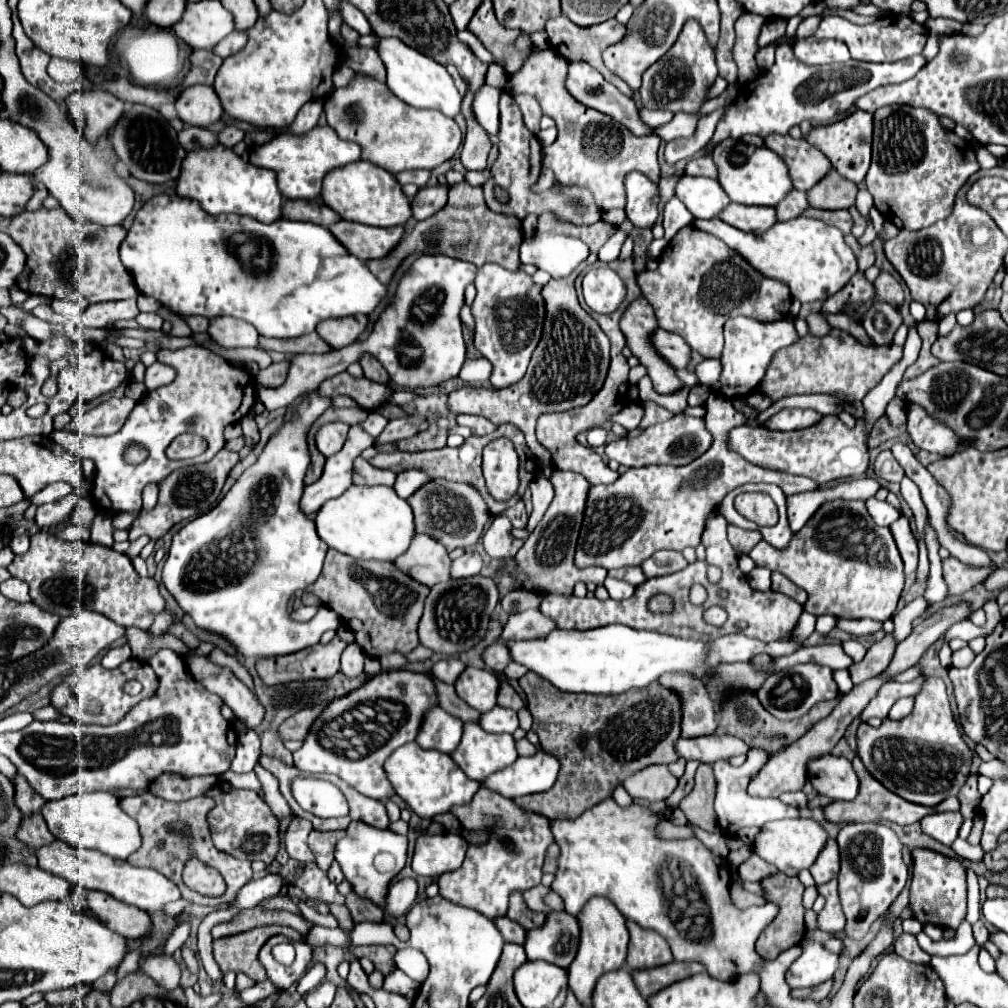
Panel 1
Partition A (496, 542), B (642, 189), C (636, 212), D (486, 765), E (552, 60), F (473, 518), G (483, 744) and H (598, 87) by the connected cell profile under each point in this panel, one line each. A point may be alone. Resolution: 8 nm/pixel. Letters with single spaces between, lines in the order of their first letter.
A
B C
D G
E
F
H

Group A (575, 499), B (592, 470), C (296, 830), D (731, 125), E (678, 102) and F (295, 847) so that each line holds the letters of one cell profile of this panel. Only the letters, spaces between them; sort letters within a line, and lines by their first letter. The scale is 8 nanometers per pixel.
A
B
C F
D
E

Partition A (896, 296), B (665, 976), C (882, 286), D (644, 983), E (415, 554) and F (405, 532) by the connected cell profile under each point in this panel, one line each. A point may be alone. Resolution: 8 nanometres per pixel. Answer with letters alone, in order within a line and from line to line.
A C
B D
E
F

